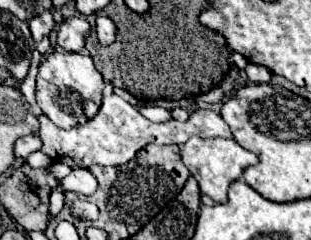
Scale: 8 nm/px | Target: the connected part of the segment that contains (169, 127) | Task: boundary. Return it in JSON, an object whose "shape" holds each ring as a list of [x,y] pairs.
{"shape":[[[117,94],[105,96],[97,116],[81,126],[71,128],[71,130],[63,130],[63,128],[55,126],[47,116],[41,116],[39,122],[41,122],[39,138],[43,142],[41,152],[47,154],[53,162],[61,162],[71,168],[75,168],[75,166],[89,168],[91,164],[121,166],[121,164],[127,164],[147,144],[177,144],[177,146],[181,146],[187,142],[189,136],[201,136],[201,138],[213,138],[213,136],[229,138],[231,136],[231,128],[215,110],[197,108],[197,110],[189,112],[189,118],[185,122],[173,120],[173,118],[167,122],[151,122]]]}

